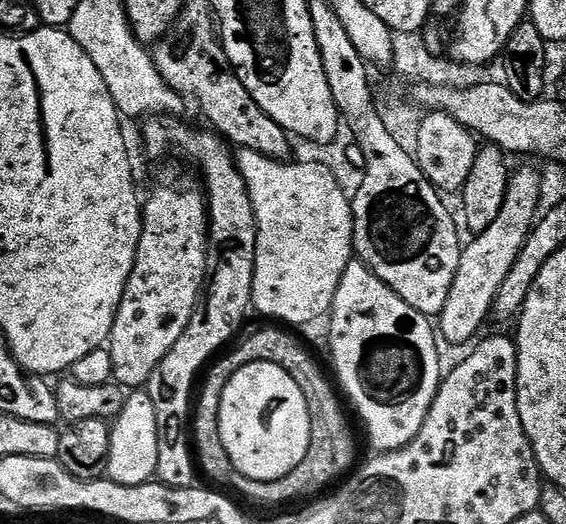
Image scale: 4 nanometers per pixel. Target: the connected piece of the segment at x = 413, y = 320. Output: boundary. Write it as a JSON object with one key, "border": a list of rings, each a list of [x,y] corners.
{"border":[[[354,258],[343,270],[343,278],[339,278],[339,290],[335,290],[335,298],[331,309],[331,334],[327,348],[333,351],[333,364],[337,367],[336,379],[341,379],[340,387],[345,387],[344,395],[349,395],[348,403],[357,407],[361,420],[365,423],[365,432],[369,435],[369,444],[378,453],[394,452],[407,446],[419,434],[427,414],[431,410],[431,402],[437,396],[442,382],[439,370],[439,354],[437,353],[437,337],[435,324],[430,317],[419,310],[407,306],[387,282],[379,279],[363,261]]]}

